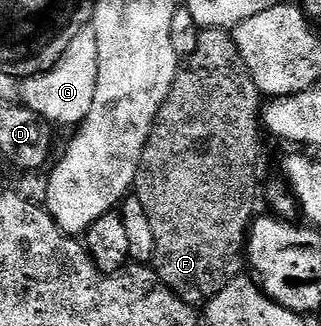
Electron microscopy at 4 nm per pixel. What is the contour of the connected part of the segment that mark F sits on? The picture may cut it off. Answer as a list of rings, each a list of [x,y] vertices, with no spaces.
[[[222,27],[200,30],[197,37],[197,49],[193,49],[193,53],[180,62],[171,91],[165,97],[153,129],[149,133],[149,141],[143,150],[141,165],[133,188],[134,198],[141,201],[145,214],[149,216],[149,226],[153,229],[153,245],[155,246],[153,270],[159,276],[159,280],[169,290],[177,292],[186,303],[192,305],[210,303],[213,297],[217,297],[217,293],[221,293],[221,289],[225,289],[225,285],[229,285],[229,281],[240,278],[242,271],[239,270],[245,267],[245,236],[257,215],[255,194],[259,191],[259,131],[261,135],[261,96],[253,77],[249,77],[237,53],[234,34]]]

